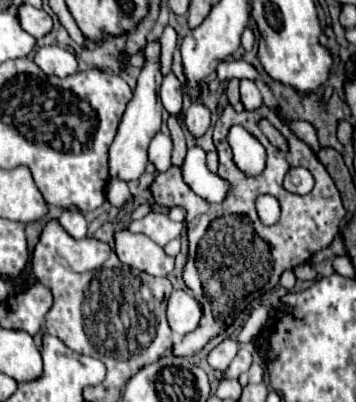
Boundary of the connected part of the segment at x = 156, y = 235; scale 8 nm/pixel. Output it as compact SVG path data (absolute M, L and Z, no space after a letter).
M150 211L146 217L138 219L138 221L132 221L128 225L128 229L132 233L144 233L146 237L150 237L156 245L164 247L168 241L180 237L184 225L182 223L174 223L168 215L164 213L154 213Z

